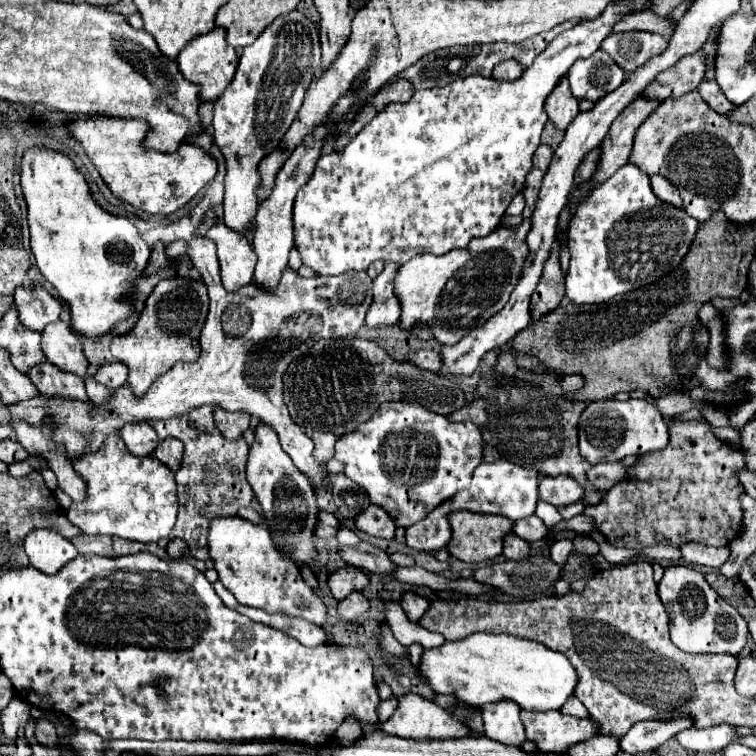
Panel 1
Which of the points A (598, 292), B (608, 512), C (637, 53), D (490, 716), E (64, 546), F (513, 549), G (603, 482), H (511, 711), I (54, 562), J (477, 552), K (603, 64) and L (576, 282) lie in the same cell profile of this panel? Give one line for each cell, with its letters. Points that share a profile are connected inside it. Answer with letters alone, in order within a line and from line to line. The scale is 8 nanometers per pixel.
A L
B
C
D H
E I
F
G
J
K

